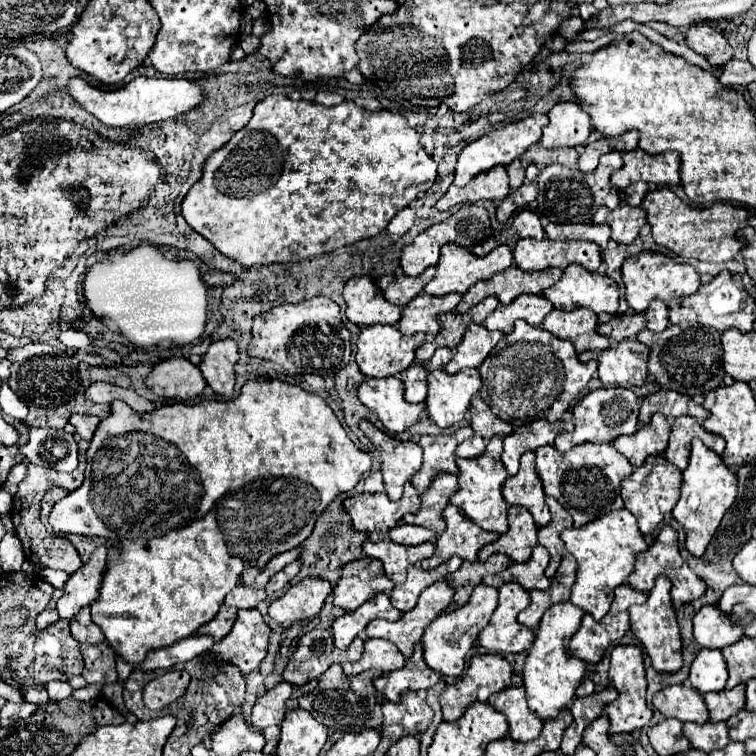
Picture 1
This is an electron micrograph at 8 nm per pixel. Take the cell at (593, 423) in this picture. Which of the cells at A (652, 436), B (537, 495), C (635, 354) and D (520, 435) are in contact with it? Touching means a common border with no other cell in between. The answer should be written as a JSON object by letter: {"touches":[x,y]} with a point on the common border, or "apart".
{"A":{"touches":[626,434]},"B":"apart","C":{"touches":[617,386]},"D":{"touches":[558,435]}}

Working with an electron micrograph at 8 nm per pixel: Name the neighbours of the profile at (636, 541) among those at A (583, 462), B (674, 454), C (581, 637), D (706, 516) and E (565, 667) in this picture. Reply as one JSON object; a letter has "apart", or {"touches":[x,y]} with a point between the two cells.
{"A":{"touches":[598,517]},"B":"apart","C":{"touches":[609,606]},"D":"apart","E":{"touches":[577,606]}}

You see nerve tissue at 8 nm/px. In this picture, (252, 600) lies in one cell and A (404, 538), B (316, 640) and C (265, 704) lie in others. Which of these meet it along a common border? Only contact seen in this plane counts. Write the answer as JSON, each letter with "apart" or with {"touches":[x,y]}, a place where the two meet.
{"A":"apart","B":"apart","C":"apart"}

